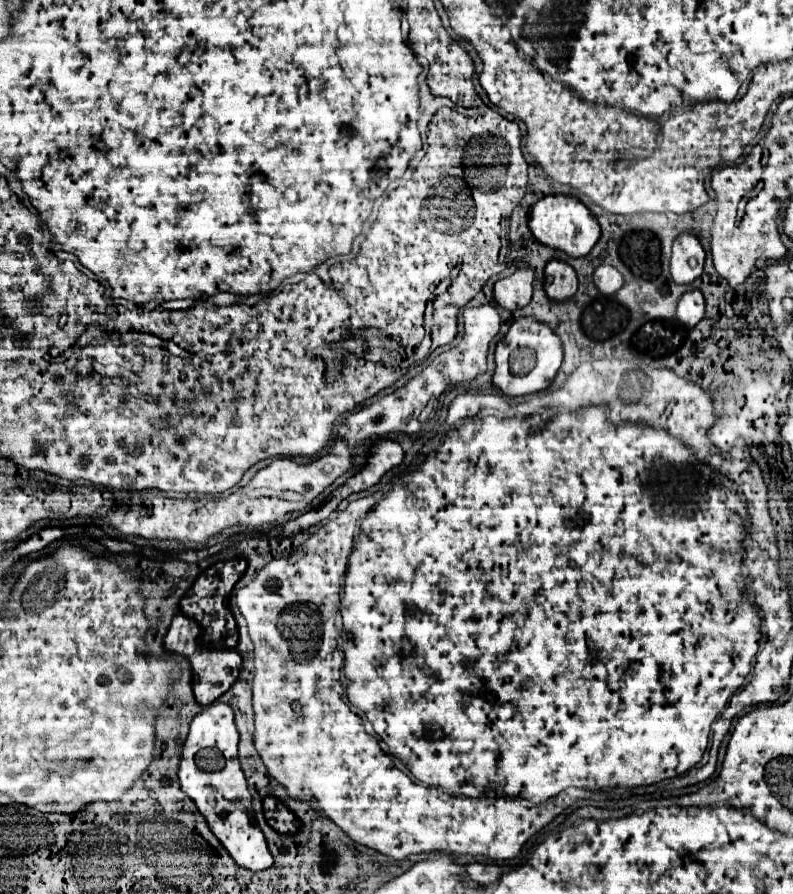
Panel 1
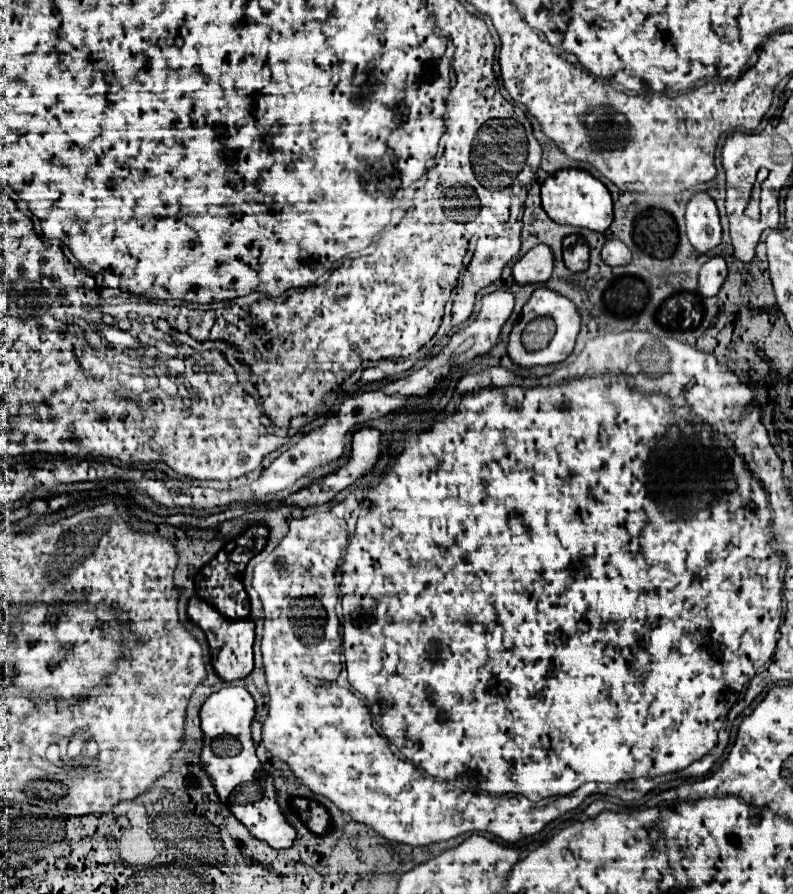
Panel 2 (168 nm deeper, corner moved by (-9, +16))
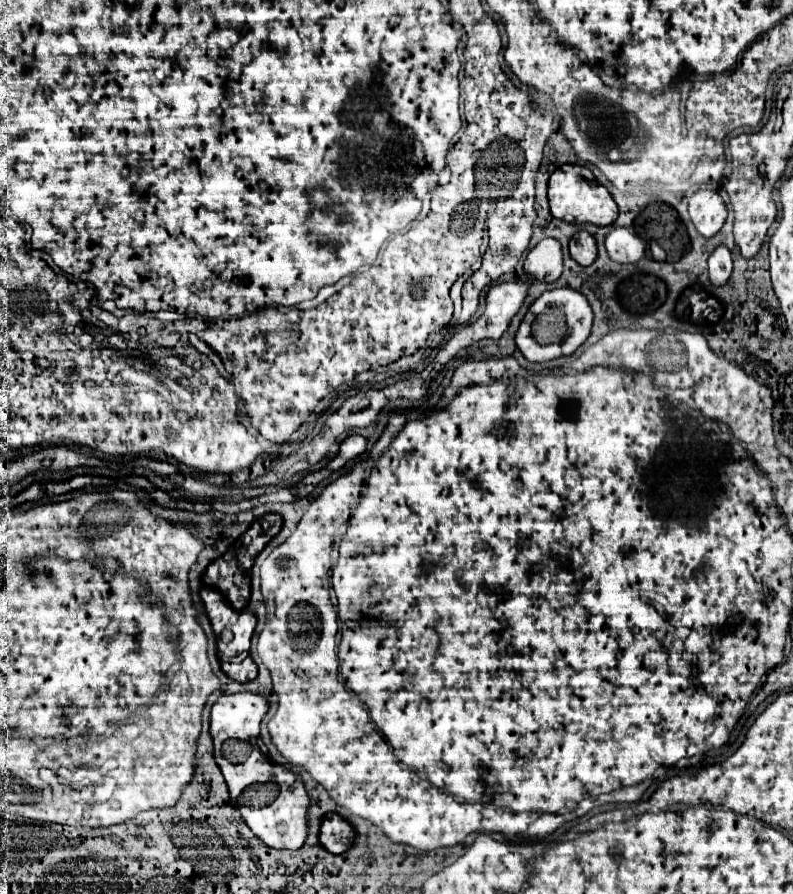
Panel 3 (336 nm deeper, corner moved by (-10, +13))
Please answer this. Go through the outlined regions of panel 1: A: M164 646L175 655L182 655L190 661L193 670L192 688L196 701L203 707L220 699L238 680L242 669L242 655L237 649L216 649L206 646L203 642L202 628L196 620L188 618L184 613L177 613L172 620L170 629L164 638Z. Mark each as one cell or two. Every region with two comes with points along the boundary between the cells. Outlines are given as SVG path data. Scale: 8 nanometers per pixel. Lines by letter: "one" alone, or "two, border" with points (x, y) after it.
A: one

